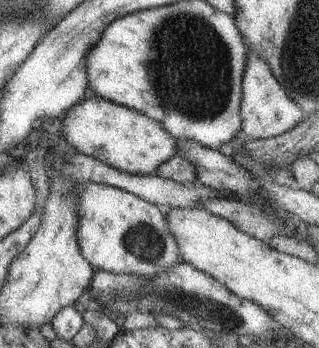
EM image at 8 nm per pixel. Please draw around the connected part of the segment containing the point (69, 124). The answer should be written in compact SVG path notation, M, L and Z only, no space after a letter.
M90 94L69 108L62 120L61 133L76 152L129 174L155 175L161 164L177 154L177 139L162 124L137 110Z

